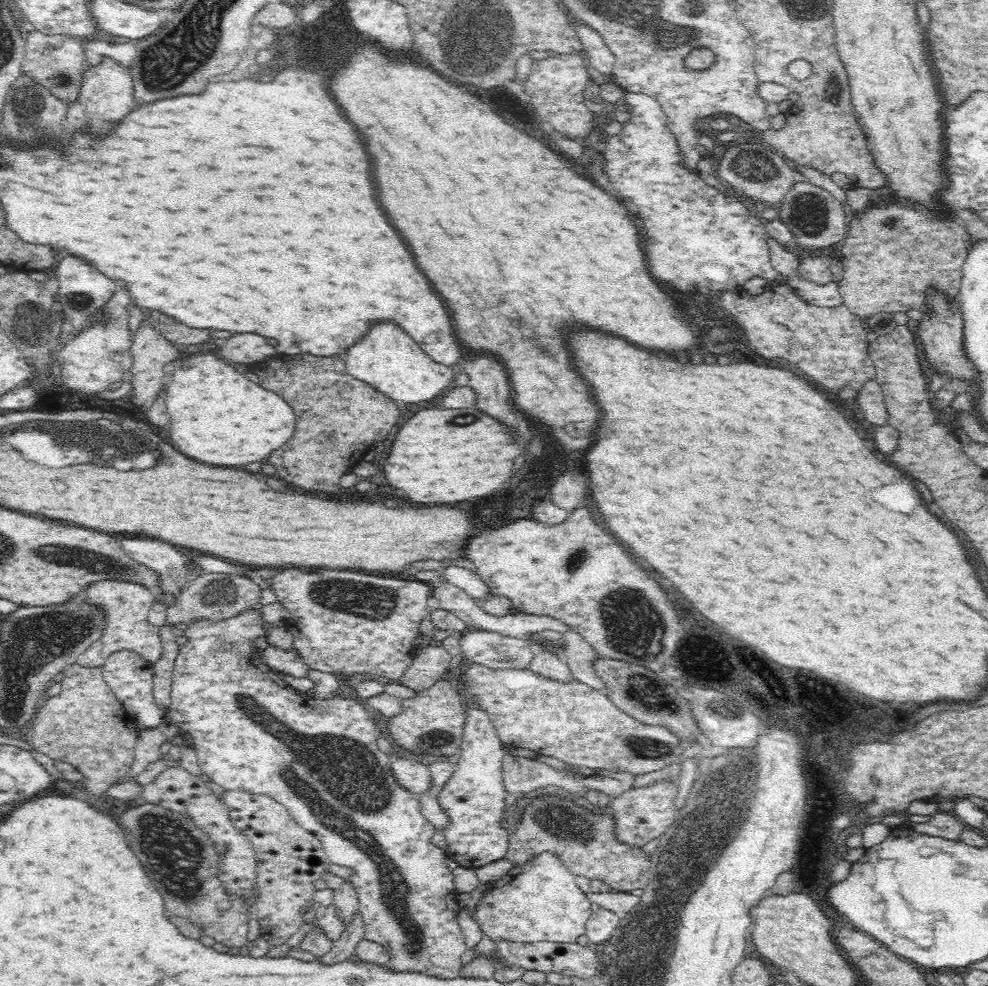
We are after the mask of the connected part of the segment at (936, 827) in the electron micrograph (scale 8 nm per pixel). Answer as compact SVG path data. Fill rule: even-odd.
M948 811L936 812L928 818L927 822L908 824L910 828L922 834L939 836L946 840L961 840L961 834L966 826Z

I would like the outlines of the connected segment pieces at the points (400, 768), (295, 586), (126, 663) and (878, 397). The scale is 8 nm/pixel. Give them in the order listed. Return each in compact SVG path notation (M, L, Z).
M392 758L392 773L404 787L416 794L426 794L434 788L434 779L429 768L422 762L410 758Z
M296 568L292 570L282 570L280 574L272 576L268 583L272 586L272 591L277 596L277 600L280 601L286 610L288 610L288 618L296 624L294 630L292 630L294 636L294 648L300 652L303 656L306 664L314 670L320 670L322 672L334 673L354 673L354 674L369 674L374 676L384 676L384 670L400 670L400 674L404 674L405 670L411 665L411 661L404 662L402 658L406 656L404 648L406 648L406 640L408 638L416 638L421 634L419 627L421 622L429 615L428 611L428 598L430 598L432 584L426 584L426 582L420 582L412 577L404 577L400 575L390 578L390 576L370 576L370 574L356 574L356 572L346 572L346 570L320 570L320 574L308 574L308 572L300 572Z
M115 650L102 661L99 669L106 685L121 702L123 709L135 718L137 728L155 727L166 723L163 711L156 705L153 696L151 662L132 650Z
M870 378L856 394L856 404L862 410L862 416L872 424L888 424L889 418L881 386Z

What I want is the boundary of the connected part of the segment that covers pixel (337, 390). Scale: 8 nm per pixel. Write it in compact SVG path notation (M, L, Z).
M308 354L280 356L261 361L254 368L260 376L260 386L280 392L296 412L296 432L282 450L270 454L270 464L276 466L278 476L298 484L306 490L338 492L340 476L352 462L360 460L366 448L386 440L390 430L398 424L398 402L392 402L372 388L360 384L346 374L344 360L322 358Z

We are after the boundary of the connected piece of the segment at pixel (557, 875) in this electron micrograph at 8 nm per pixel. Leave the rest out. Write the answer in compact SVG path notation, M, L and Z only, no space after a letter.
M543 853L536 856L530 863L517 867L511 872L511 877L502 882L486 884L478 904L472 908L473 920L477 922L486 938L494 942L509 940L510 942L569 942L576 943L577 939L585 934L585 924L592 912L591 902L584 891L576 884L572 874L553 855Z

